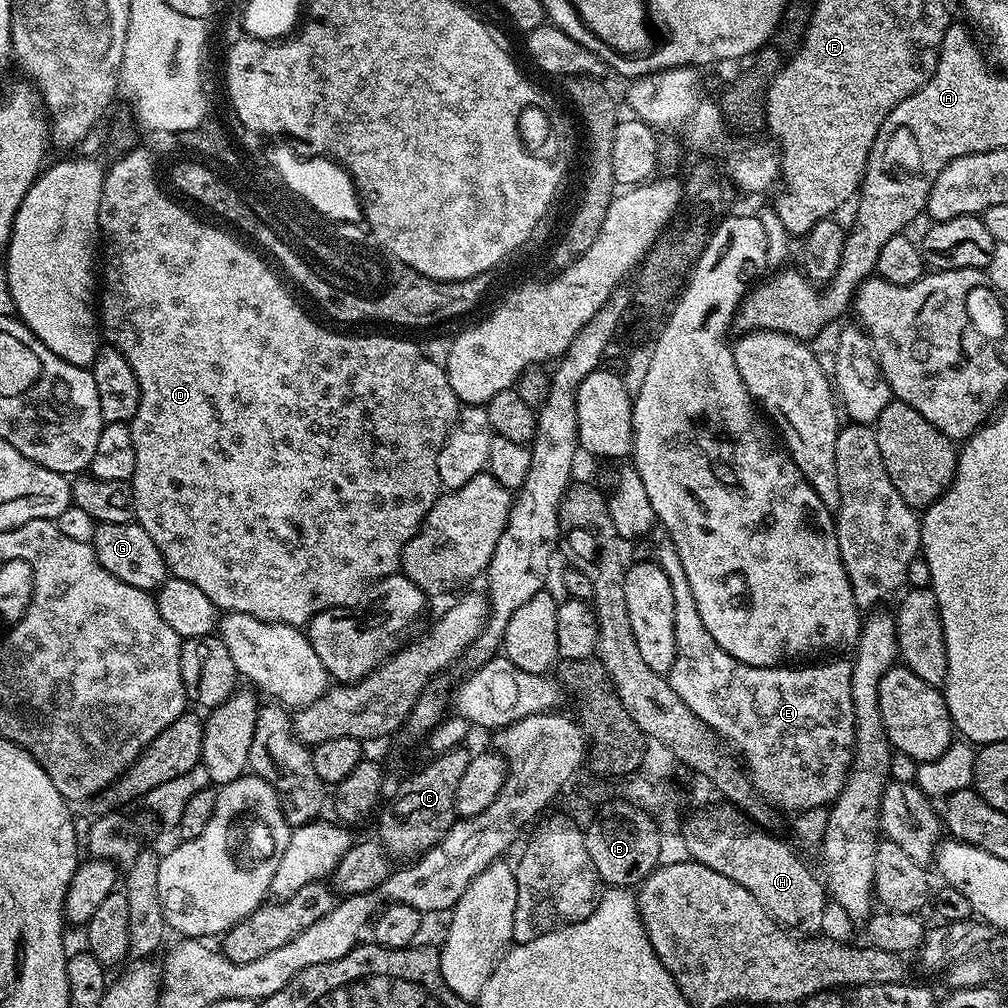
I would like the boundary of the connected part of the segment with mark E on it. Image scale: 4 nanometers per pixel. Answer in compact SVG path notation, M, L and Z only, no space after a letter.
M664 542L656 556L660 569L666 578L670 578L670 590L674 594L676 657L674 666L666 673L668 685L674 694L678 694L678 698L682 698L682 702L686 702L693 714L703 724L707 724L717 737L725 736L744 755L743 763L748 778L767 803L791 814L831 805L842 790L848 769L852 767L852 752L856 742L854 698L850 694L851 663L847 659L840 660L844 658L832 658L811 666L755 668L738 662L726 654L726 650L722 650L722 646L710 638L710 630L702 626L698 606L694 603L694 593L690 591L690 582L686 582L686 570L682 570L682 558L678 558L675 546L671 542Z

